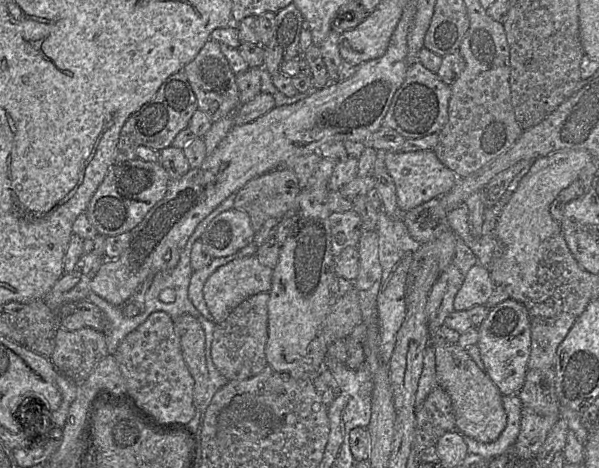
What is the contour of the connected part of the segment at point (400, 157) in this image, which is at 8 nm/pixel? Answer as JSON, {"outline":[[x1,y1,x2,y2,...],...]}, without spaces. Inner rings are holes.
{"outline":[[433,150,386,151,385,164,394,180,398,205,403,212,441,197,452,189,458,179,457,175,438,159]]}

